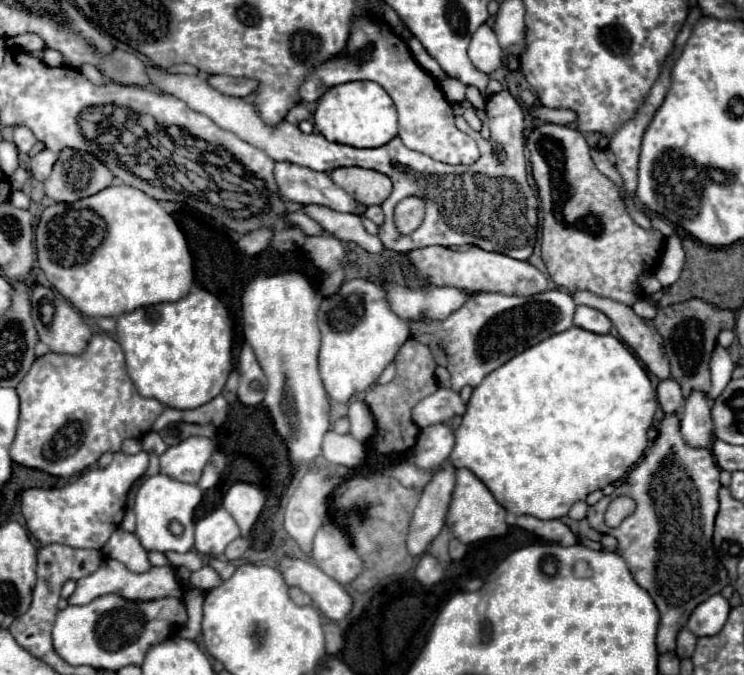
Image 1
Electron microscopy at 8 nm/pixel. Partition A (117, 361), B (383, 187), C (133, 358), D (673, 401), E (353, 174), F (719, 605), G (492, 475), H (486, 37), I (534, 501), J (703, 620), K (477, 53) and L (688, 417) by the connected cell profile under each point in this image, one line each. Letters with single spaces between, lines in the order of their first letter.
A
B E
C
D
F J
G I
H K
L

